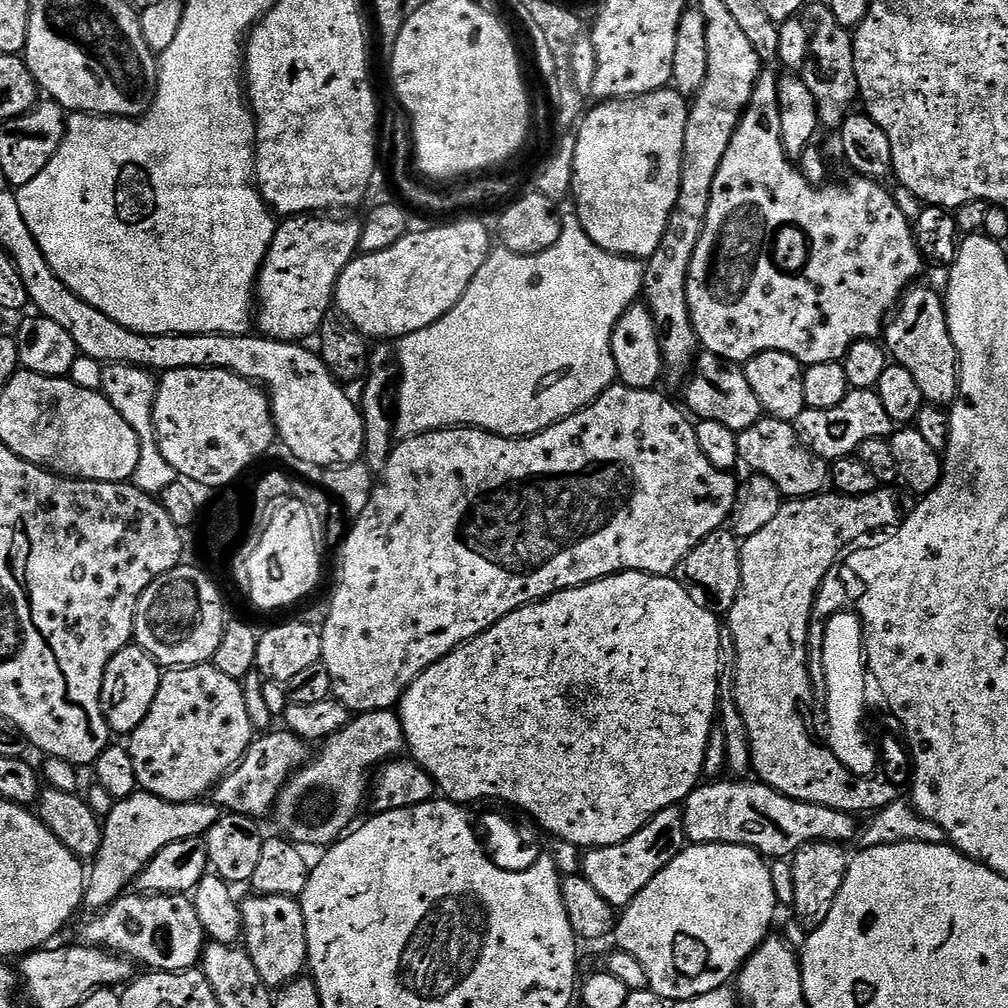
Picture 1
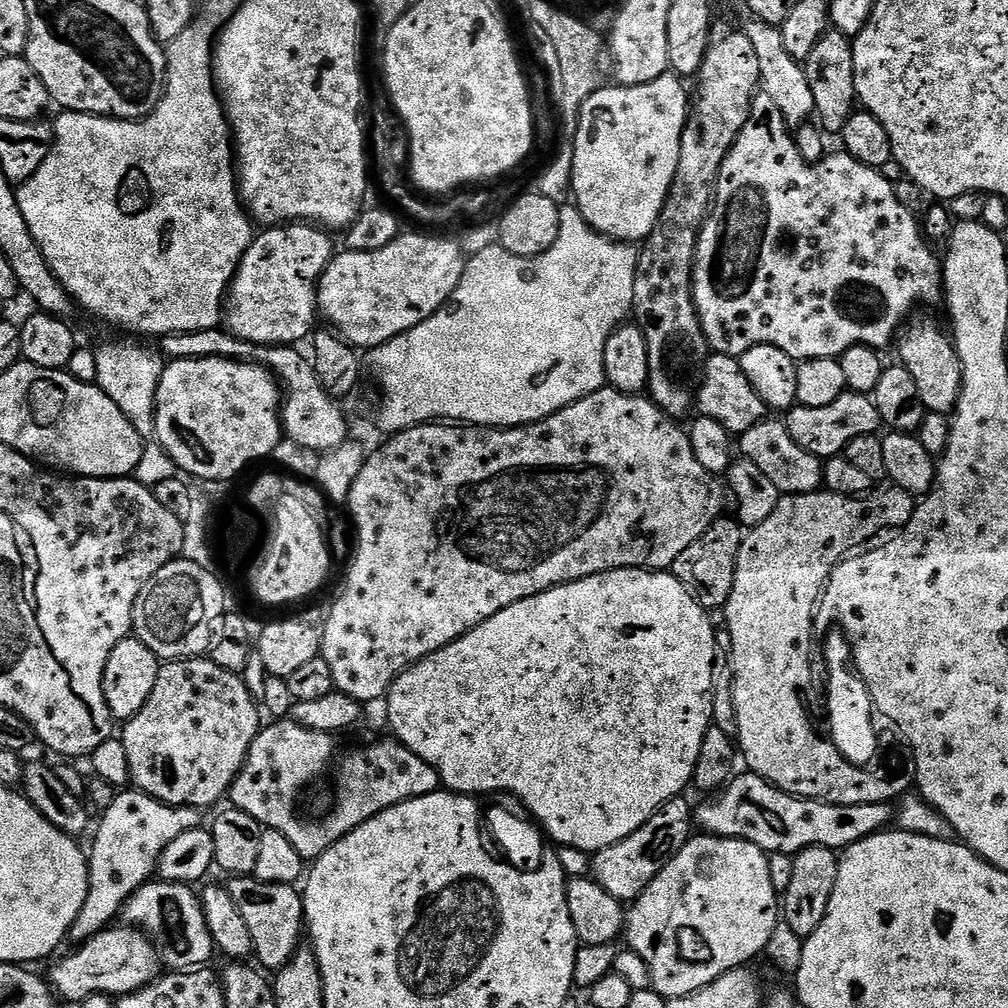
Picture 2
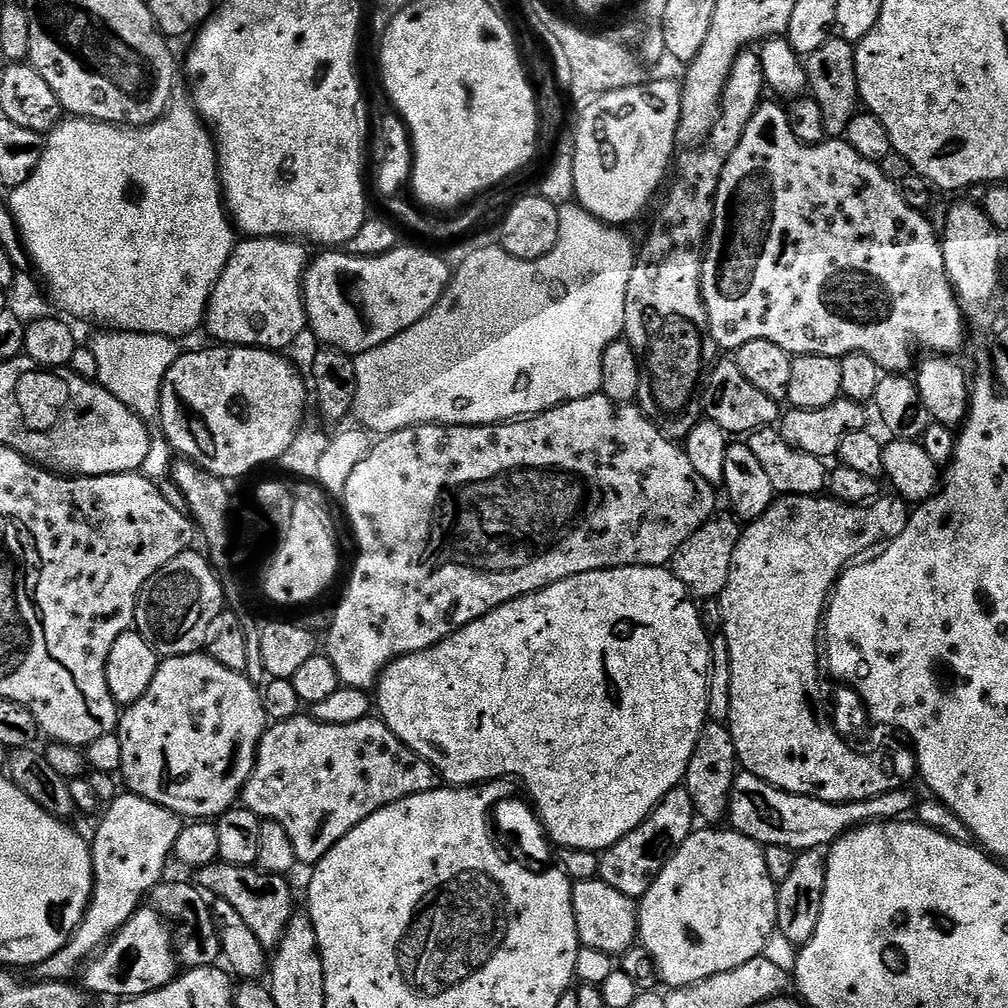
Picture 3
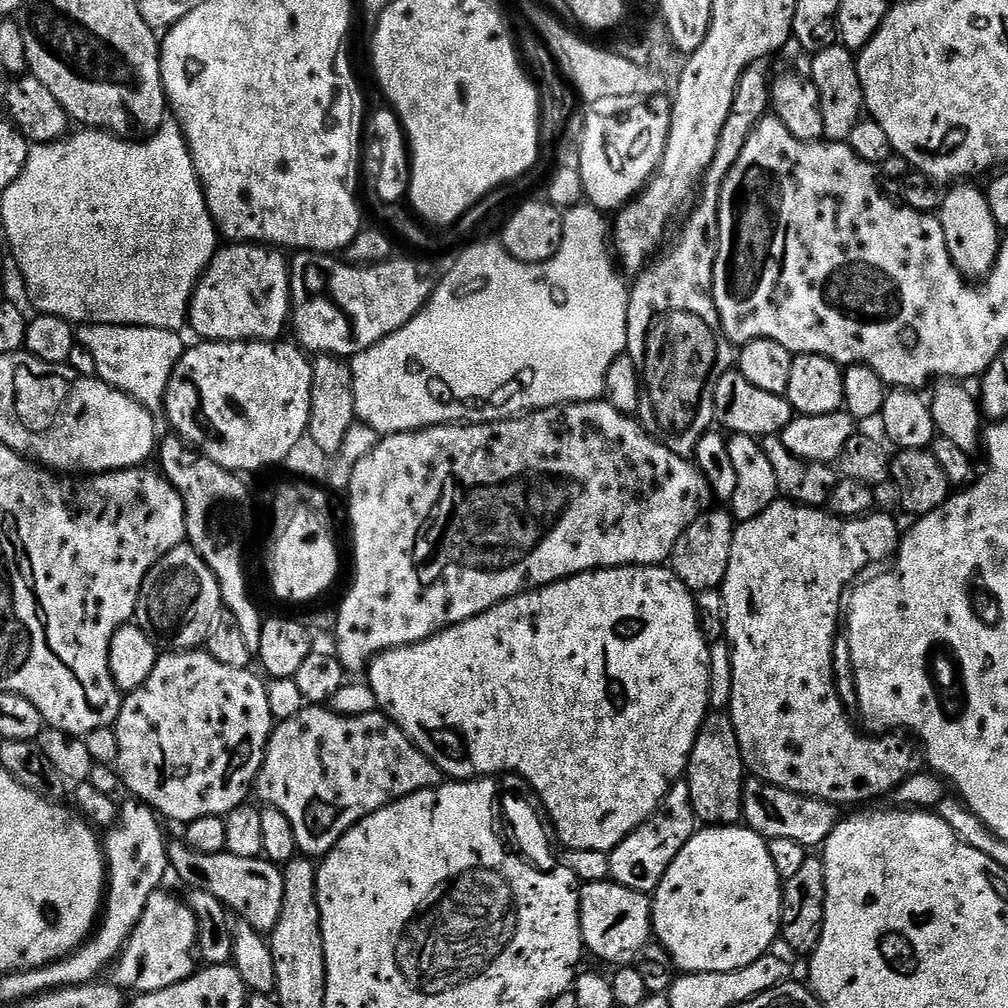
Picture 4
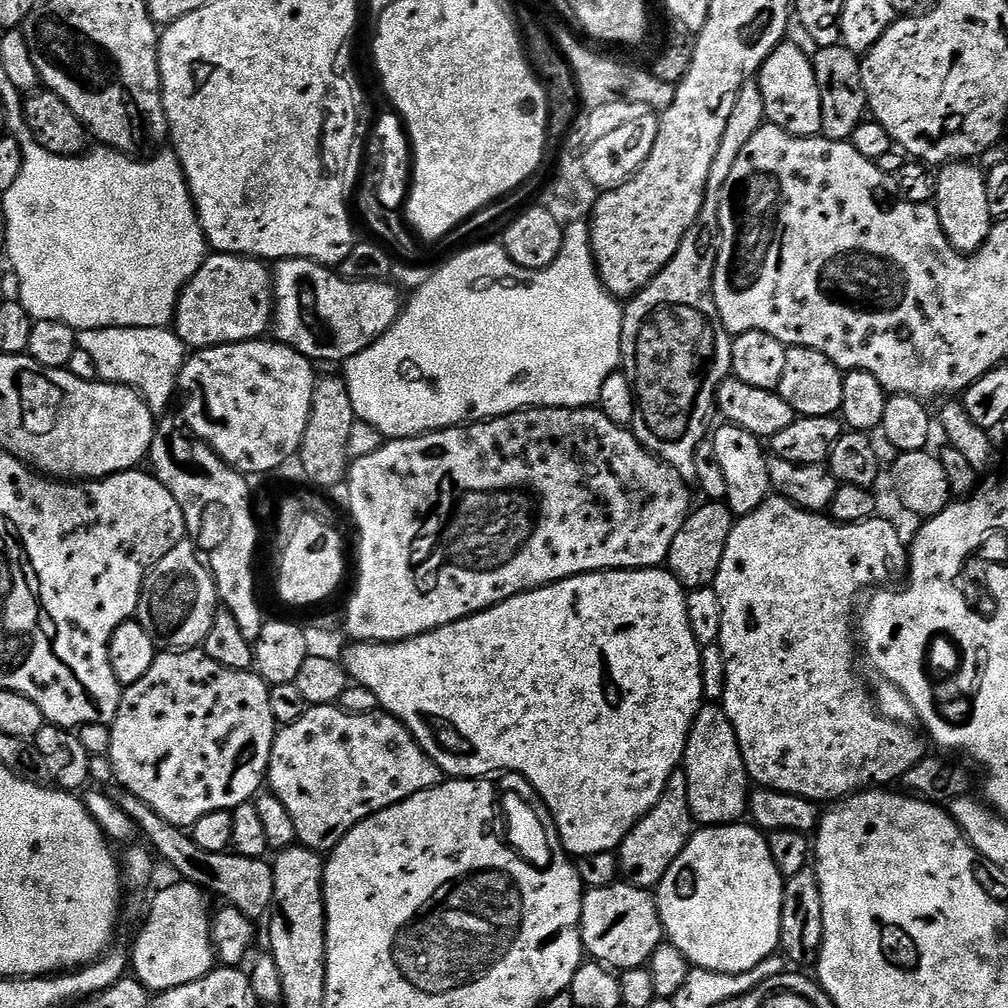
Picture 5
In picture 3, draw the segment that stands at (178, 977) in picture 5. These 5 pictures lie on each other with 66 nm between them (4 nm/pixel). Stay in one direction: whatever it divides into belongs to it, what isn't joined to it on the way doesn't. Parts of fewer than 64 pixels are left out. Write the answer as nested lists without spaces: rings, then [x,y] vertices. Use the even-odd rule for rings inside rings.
[[[142,906],[133,914],[130,922],[126,922],[126,926],[122,926],[122,930],[118,930],[116,935],[84,965],[82,987],[93,997],[135,998],[166,986],[175,980],[177,975],[178,957],[174,947],[174,932],[169,921],[155,908]]]

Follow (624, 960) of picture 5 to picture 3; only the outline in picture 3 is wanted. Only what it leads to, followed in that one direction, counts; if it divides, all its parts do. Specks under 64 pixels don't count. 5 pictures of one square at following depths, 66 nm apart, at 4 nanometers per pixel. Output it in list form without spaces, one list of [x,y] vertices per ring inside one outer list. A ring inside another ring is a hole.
[[[602,879],[577,880],[572,886],[572,905],[578,938],[585,949],[605,952],[608,956],[619,957],[637,943],[640,930],[640,913],[633,897],[618,894],[614,886],[606,886]]]

